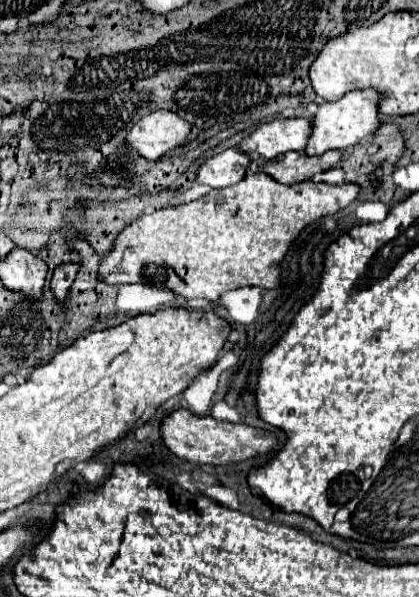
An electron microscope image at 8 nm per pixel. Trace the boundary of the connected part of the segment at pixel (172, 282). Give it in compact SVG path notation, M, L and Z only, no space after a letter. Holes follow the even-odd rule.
M275 118L271 122L261 124L251 136L247 136L239 144L243 152L235 152L235 148L229 148L213 158L207 158L199 168L197 180L219 190L211 190L207 196L199 200L173 208L153 210L133 220L117 236L115 248L109 252L109 256L103 258L99 266L99 278L103 278L107 284L143 282L169 286L179 296L205 298L209 302L217 302L227 290L233 288L279 288L279 264L285 260L289 248L293 246L293 240L297 240L303 228L329 214L343 210L361 192L361 186L353 182L333 186L309 180L317 172L325 172L337 166L337 162L343 156L339 150L325 152L321 158L303 154L303 148L307 146L309 138L311 118ZM249 152L259 154L263 158L277 158L263 162L251 158ZM259 164L263 164L263 172L271 174L275 180L259 172ZM179 280L183 280L183 292L179 292Z

